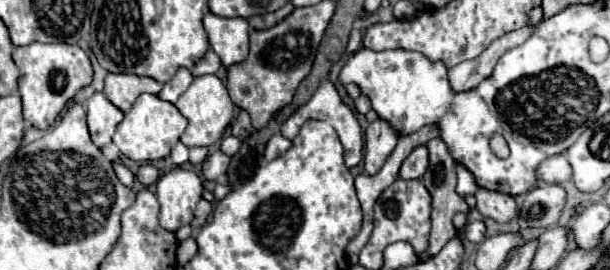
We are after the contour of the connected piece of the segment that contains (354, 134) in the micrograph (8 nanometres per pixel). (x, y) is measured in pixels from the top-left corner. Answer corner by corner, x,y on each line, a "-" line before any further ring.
324,80
324,82
320,84
320,88
314,92
314,96
312,96
304,106
300,106
300,108
282,124
282,128
280,128
282,136
288,138
288,140
292,140
292,138
298,134
300,126
302,126
306,120
312,120
312,118
314,118
314,120
326,120
326,122
330,122
332,128
338,132
340,142
342,142
342,146
344,146
344,162
346,162
348,168
352,168
352,166
356,166
358,162
362,162
362,158
364,158
364,140
362,140
360,124
358,124
356,116
352,114
352,110
340,100
336,88
334,88
328,80

